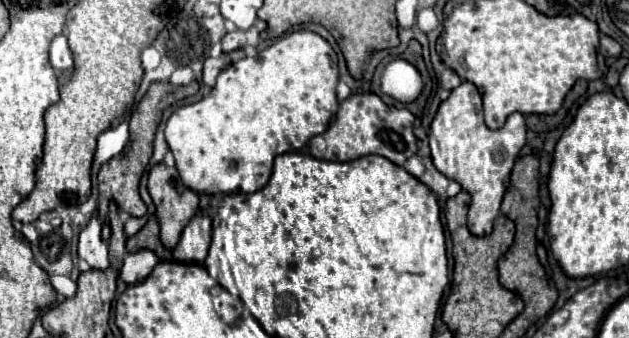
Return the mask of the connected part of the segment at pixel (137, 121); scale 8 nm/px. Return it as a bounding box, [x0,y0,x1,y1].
[98,82,198,218]

